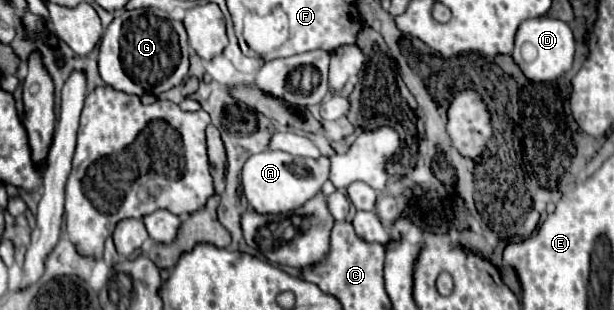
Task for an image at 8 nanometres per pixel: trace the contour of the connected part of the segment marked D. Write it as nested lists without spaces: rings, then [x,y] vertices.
[[[542,16],[542,18],[530,18],[520,24],[516,38],[514,38],[514,50],[512,58],[524,72],[524,76],[532,82],[548,82],[548,80],[558,80],[572,68],[574,60],[574,36],[572,30],[566,22]]]

